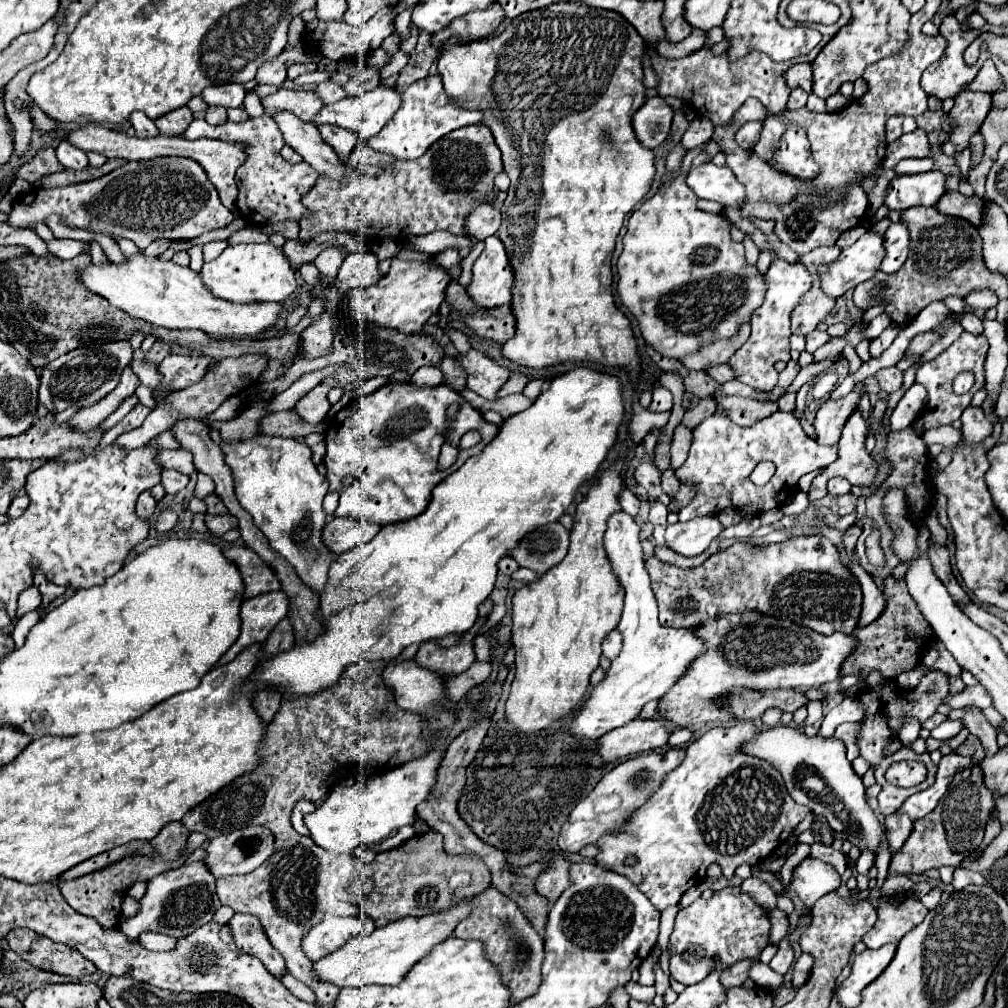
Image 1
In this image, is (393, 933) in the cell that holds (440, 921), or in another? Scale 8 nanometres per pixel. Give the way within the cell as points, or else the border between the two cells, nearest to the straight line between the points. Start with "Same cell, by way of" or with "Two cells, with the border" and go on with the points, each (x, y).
Same cell, by way of (417, 934)

